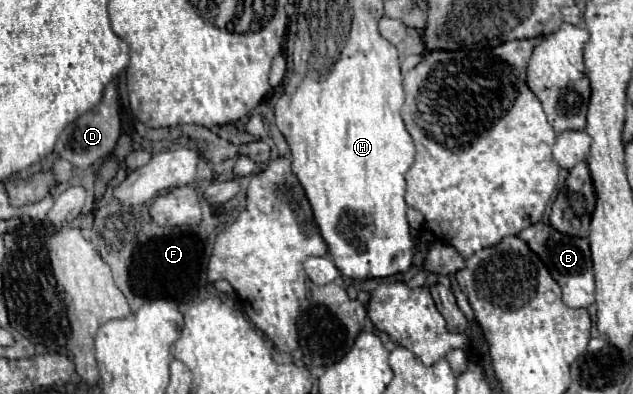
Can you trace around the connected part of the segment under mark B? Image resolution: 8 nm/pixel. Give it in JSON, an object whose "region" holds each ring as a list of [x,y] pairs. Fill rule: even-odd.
{"region":[[[548,223],[530,225],[520,233],[520,237],[530,245],[530,249],[540,255],[552,277],[562,287],[562,301],[572,309],[586,309],[594,303],[594,271],[590,261],[590,247],[586,239],[568,237],[552,229]]]}

